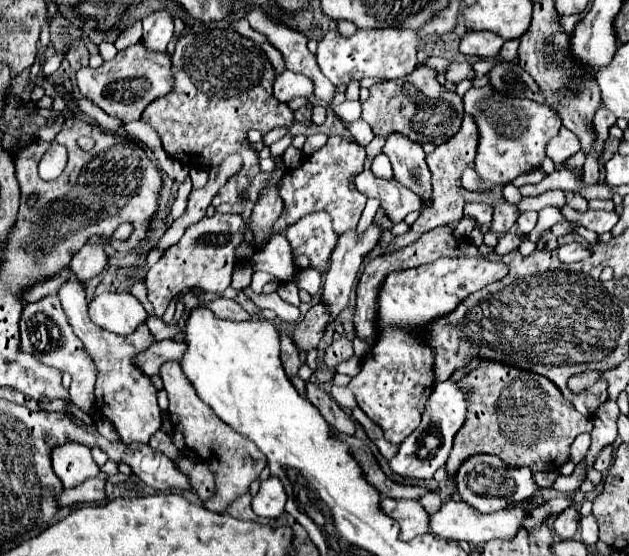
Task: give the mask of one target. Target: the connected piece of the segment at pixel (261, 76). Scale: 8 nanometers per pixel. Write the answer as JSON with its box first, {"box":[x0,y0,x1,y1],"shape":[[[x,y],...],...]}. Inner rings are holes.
{"box":[142,26,294,204],"shape":[[[200,26],[196,32],[178,40],[172,56],[172,72],[176,88],[164,98],[154,100],[148,110],[144,110],[142,122],[158,132],[166,154],[188,168],[220,166],[226,156],[240,154],[242,170],[230,178],[234,182],[226,184],[212,204],[244,204],[244,190],[250,186],[252,176],[260,172],[258,152],[246,144],[248,130],[256,128],[266,134],[276,126],[290,126],[294,118],[290,108],[272,94],[276,74],[268,56],[254,40],[230,28]],[[270,108],[280,110],[280,120],[274,118]]]}

